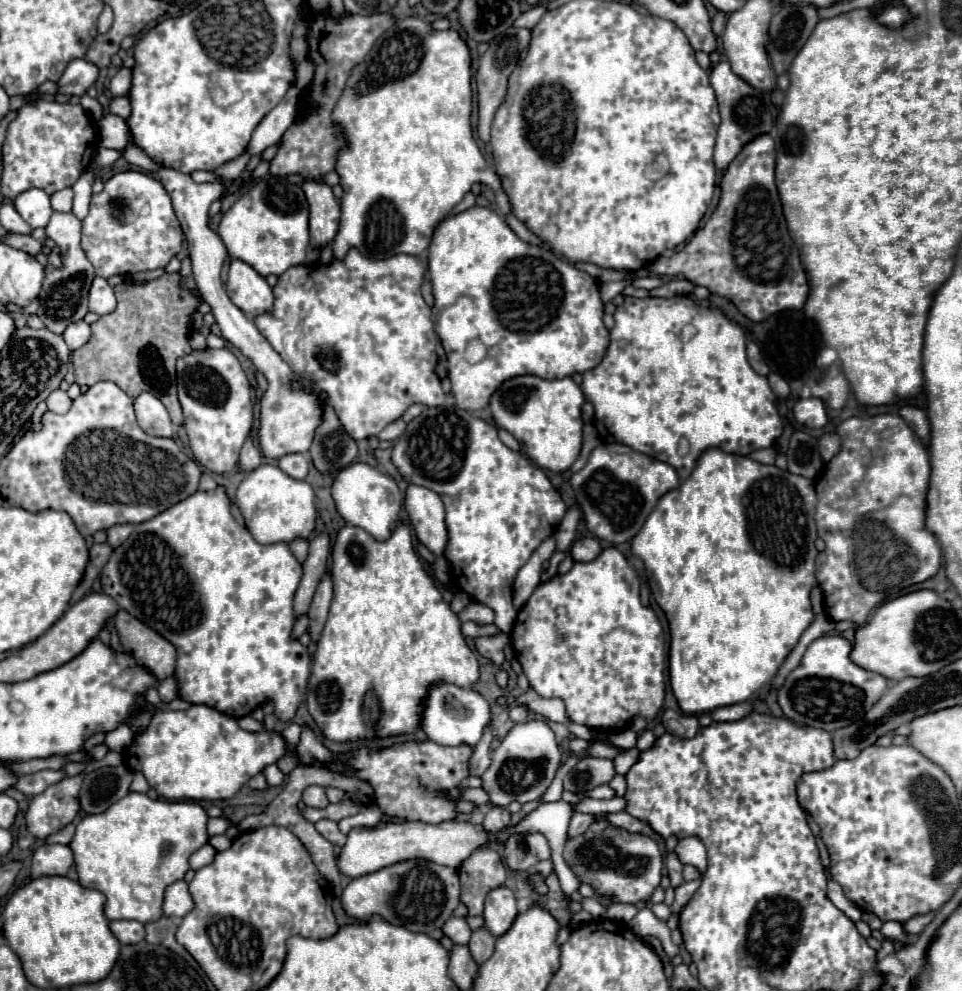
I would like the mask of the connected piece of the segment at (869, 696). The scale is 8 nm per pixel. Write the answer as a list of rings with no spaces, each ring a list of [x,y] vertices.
[[[826,635],[814,639],[800,665],[786,677],[778,689],[778,705],[788,719],[798,725],[810,725],[824,731],[836,731],[862,719],[866,711],[888,689],[888,681],[872,671],[854,665],[848,657],[852,643],[840,635]]]

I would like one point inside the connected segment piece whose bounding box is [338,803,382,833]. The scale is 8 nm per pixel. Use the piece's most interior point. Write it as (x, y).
(369, 815)

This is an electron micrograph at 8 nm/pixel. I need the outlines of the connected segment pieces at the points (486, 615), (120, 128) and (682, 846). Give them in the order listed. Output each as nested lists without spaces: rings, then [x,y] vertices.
[[[472,601],[460,615],[462,621],[476,621],[476,623],[492,623],[494,621],[494,611],[490,611],[490,607]]]
[[[106,113],[98,121],[98,131],[100,131],[100,145],[106,149],[124,149],[130,143],[130,131],[126,119]]]
[[[696,837],[680,839],[674,853],[678,855],[682,865],[694,865],[696,869],[706,867],[706,849],[704,849],[702,841]]]

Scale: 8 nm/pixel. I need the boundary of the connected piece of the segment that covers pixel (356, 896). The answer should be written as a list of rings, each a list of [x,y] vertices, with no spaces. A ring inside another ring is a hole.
[[[424,859],[394,863],[376,873],[352,879],[342,893],[342,907],[350,917],[366,921],[372,915],[380,915],[394,925],[420,933],[444,927],[444,923],[454,915],[454,909],[460,905],[458,871]]]

